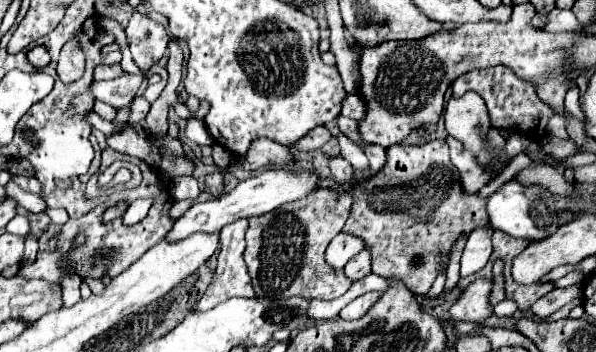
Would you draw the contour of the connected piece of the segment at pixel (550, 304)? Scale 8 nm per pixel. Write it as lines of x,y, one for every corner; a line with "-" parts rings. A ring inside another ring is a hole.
568,286
568,288
554,288
552,292
548,292
546,296
542,296
530,310
538,316
538,318
550,318
554,312
558,312
560,308
564,308
566,304
570,304
572,300
576,300
580,296
580,286

